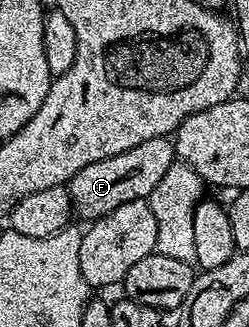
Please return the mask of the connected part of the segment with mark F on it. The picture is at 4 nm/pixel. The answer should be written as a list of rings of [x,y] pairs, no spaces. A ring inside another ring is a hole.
[[[169,136],[144,139],[144,143],[128,147],[128,151],[120,151],[120,155],[108,155],[108,159],[88,163],[84,171],[76,171],[74,178],[68,182],[73,212],[77,216],[79,213],[86,223],[93,223],[116,211],[116,207],[124,207],[124,203],[147,200],[156,183],[164,179],[168,167],[175,163],[174,143]]]

